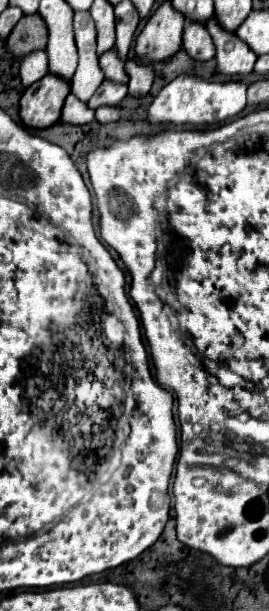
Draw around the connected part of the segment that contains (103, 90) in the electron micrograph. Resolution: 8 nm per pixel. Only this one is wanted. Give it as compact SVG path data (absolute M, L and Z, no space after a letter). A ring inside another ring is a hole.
M104 80L100 84L100 88L96 90L96 94L88 100L90 108L98 108L104 104L120 104L120 100L128 94L128 84L120 84L120 82L112 82L112 80Z

